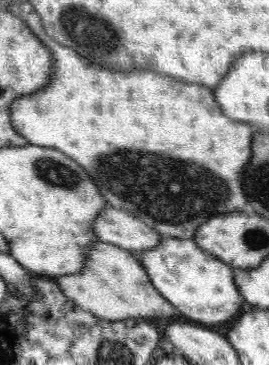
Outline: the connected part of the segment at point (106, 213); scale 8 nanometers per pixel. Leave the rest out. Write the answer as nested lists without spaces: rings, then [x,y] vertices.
[[[105,206],[93,220],[93,233],[97,240],[115,245],[128,251],[141,252],[159,246],[161,236],[155,229],[145,225],[140,218],[125,210]]]

